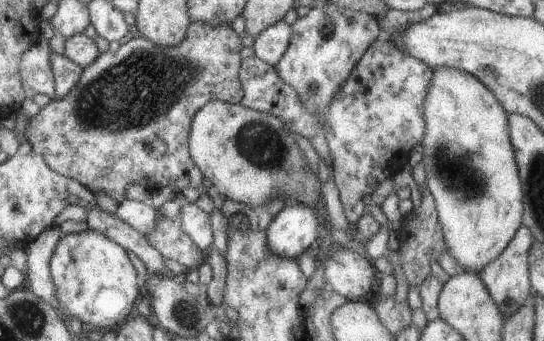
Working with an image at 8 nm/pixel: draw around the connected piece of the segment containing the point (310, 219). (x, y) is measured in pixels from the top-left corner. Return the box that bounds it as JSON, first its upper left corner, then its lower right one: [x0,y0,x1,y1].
[267,204,319,258]

